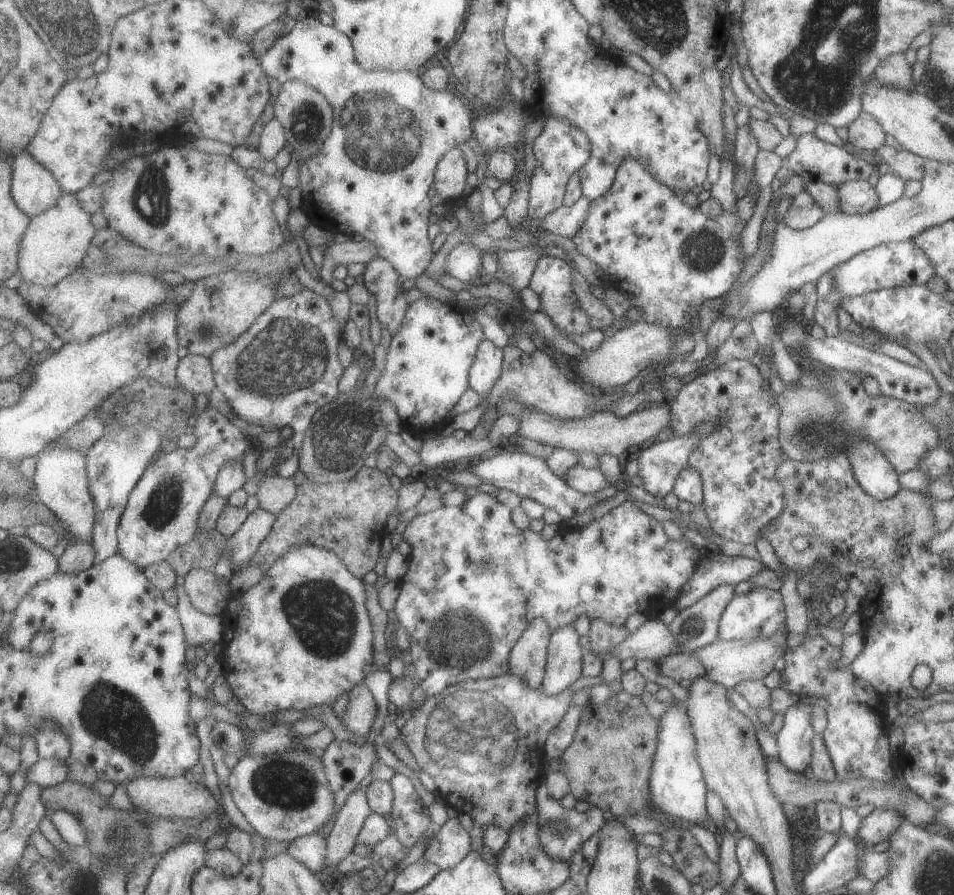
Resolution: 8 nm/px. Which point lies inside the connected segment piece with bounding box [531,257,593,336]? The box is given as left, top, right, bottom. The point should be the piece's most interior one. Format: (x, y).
(554, 280)

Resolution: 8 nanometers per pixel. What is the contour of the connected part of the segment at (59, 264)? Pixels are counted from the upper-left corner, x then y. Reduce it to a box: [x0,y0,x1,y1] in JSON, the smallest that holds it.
[20,192,98,288]

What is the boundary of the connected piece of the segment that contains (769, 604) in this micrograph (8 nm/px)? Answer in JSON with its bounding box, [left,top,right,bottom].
[719,587,786,640]

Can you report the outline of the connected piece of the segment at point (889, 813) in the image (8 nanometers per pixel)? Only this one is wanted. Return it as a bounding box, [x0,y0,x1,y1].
[855,808,905,848]

